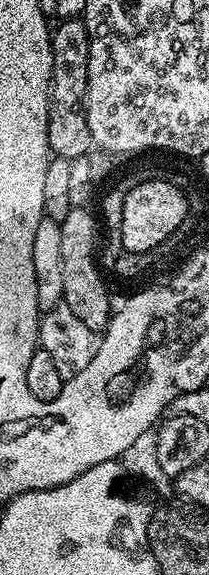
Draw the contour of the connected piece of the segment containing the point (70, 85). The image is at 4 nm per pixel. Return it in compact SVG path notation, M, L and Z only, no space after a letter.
M85 18L64 19L53 28L52 77L50 78L50 112L48 113L48 145L51 156L59 159L81 159L89 156L94 138L86 120L88 89L88 29Z

